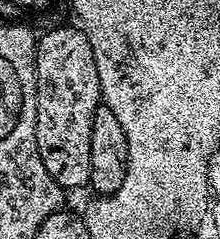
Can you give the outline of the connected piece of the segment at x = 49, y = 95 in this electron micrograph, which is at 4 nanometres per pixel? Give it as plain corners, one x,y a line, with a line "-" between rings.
69,25
54,26
43,38
41,35
34,52
34,74
38,77
36,144
44,168
66,192
89,183
92,116
96,116
96,108
102,102
92,44
88,44
88,36
77,25

